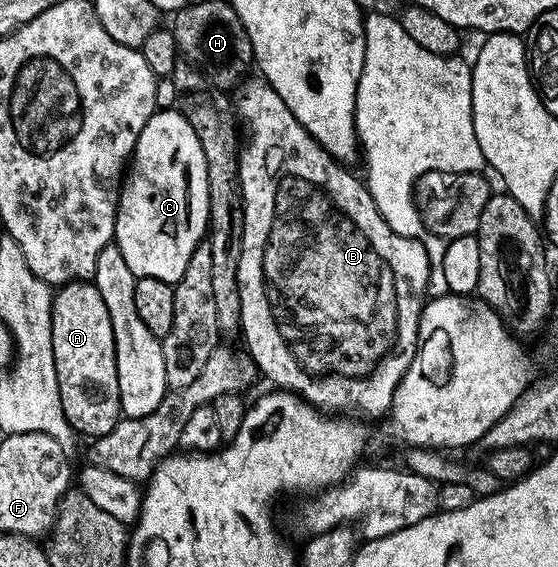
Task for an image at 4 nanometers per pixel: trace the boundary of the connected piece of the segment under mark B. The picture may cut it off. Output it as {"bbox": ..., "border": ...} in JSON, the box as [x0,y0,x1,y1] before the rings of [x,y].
{"bbox":[235,77,429,416],"border":[[[250,77],[248,81],[240,87],[241,95],[235,98],[235,114],[239,119],[240,125],[244,127],[243,145],[239,150],[239,157],[241,163],[239,164],[239,180],[241,181],[241,199],[245,205],[245,219],[243,220],[243,252],[239,256],[239,296],[241,297],[241,329],[240,333],[245,334],[245,346],[253,363],[256,364],[258,371],[262,375],[266,374],[274,383],[274,387],[288,390],[290,394],[296,394],[299,398],[304,398],[311,406],[316,406],[322,412],[352,412],[357,416],[365,416],[361,414],[381,414],[381,416],[388,415],[391,404],[393,403],[393,393],[399,384],[399,380],[403,380],[403,376],[407,372],[407,368],[411,364],[411,360],[417,351],[417,329],[419,328],[419,320],[421,319],[421,308],[426,301],[427,293],[425,289],[429,286],[429,254],[425,251],[425,246],[421,242],[416,242],[413,238],[404,238],[401,234],[396,234],[398,231],[387,224],[385,215],[377,210],[375,200],[371,200],[369,195],[369,187],[365,185],[360,177],[357,178],[352,174],[352,169],[346,168],[337,159],[331,157],[318,142],[310,136],[307,128],[303,128],[303,124],[299,124],[299,120],[295,120],[295,116],[291,112],[291,108],[287,108],[287,104],[283,104],[283,100],[275,92],[275,88],[271,88],[269,83],[262,80],[260,77]]]}

